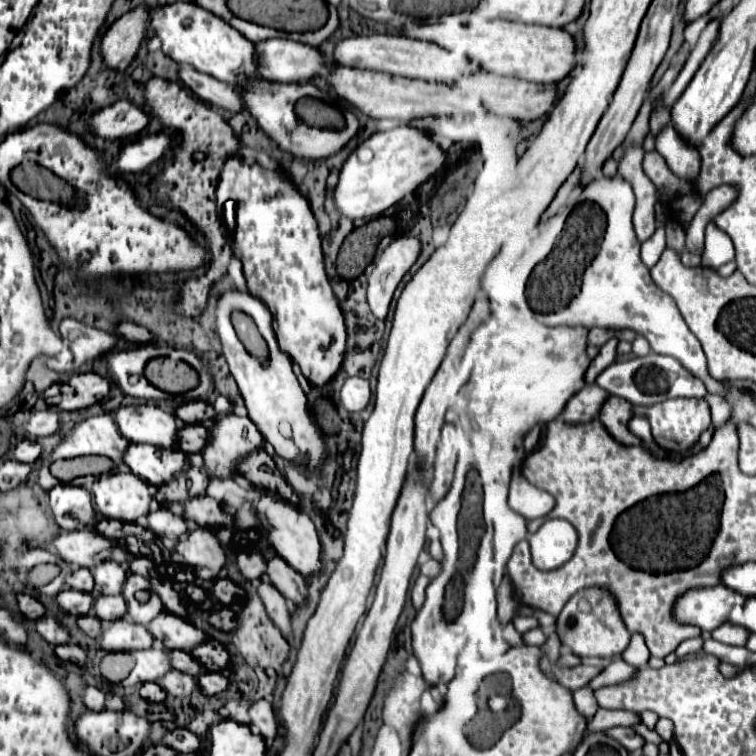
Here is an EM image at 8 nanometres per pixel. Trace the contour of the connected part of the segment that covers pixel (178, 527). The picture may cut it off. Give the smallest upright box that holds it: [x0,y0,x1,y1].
[147,509,189,541]

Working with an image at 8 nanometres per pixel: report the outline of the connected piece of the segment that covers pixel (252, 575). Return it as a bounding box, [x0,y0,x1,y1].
[237,553,267,579]

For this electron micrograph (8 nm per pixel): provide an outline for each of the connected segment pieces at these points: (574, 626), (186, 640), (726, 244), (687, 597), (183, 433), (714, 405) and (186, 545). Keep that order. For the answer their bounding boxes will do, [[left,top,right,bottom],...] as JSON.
[[557,589,631,657],[149,611,207,653],[701,223,735,269],[675,585,743,631],[177,425,207,453],[705,393,731,429],[175,527,227,579]]

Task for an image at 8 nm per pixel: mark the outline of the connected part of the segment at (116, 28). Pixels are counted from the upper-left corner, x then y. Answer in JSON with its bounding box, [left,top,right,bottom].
[101,5,151,71]

